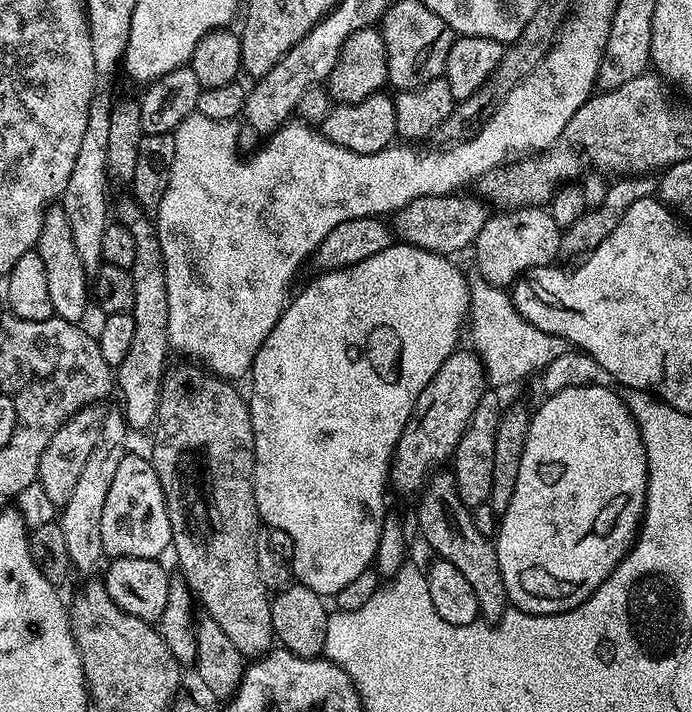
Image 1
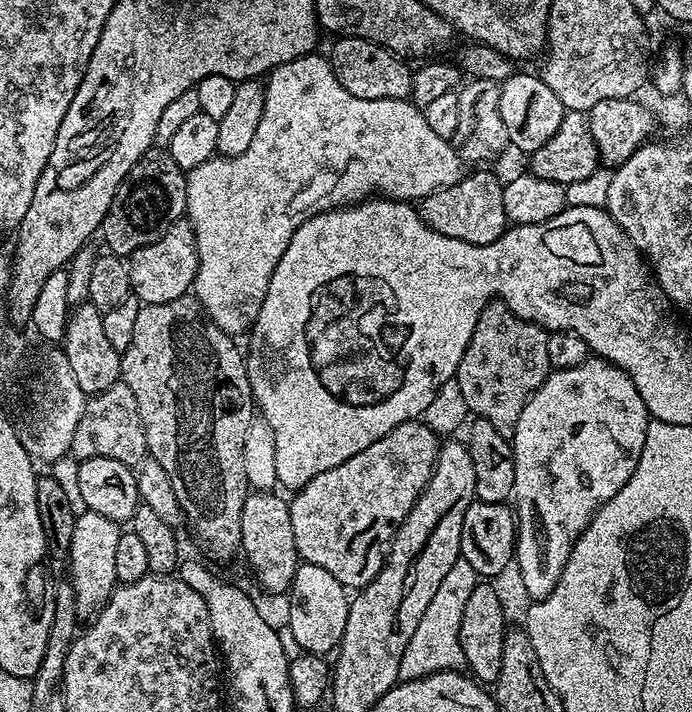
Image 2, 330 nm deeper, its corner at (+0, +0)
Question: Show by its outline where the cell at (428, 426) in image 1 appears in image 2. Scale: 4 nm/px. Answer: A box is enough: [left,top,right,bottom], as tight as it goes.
[288,419,441,590]

